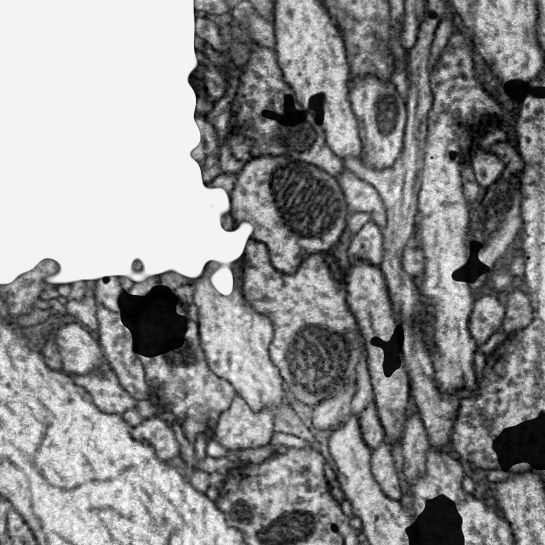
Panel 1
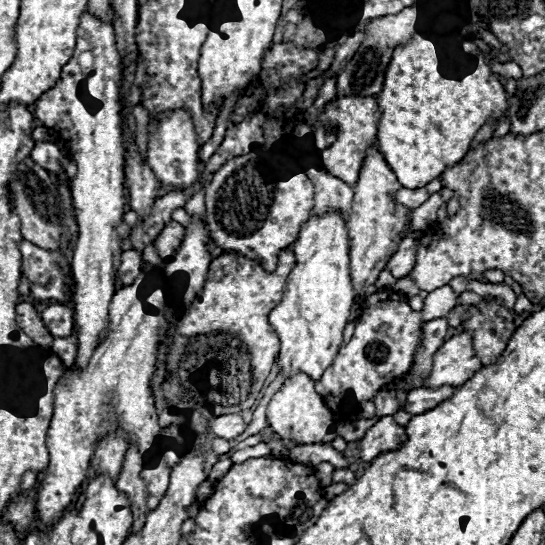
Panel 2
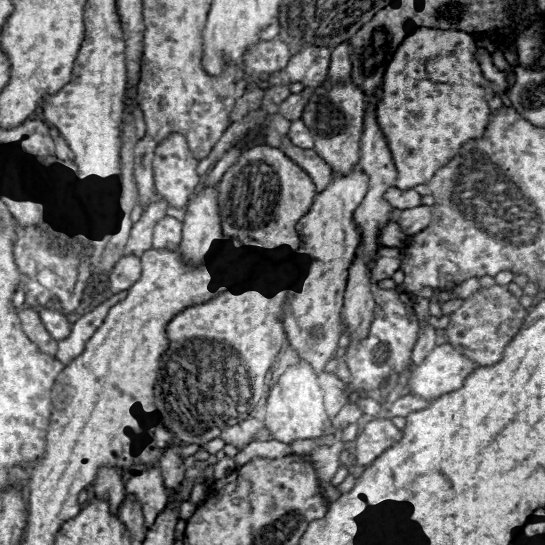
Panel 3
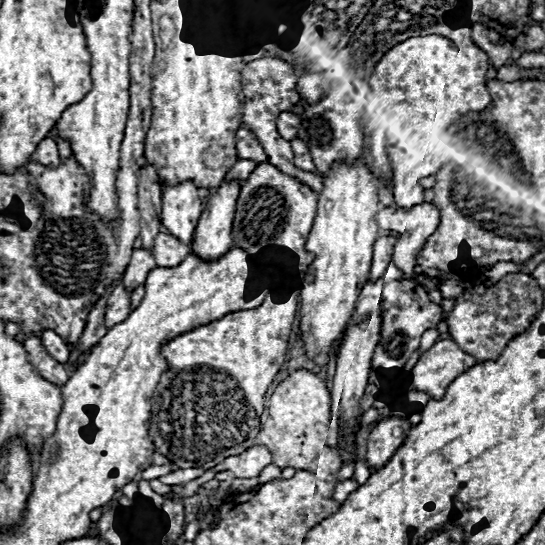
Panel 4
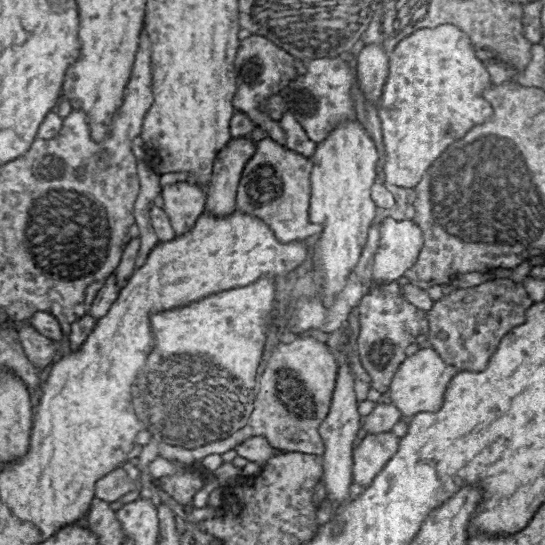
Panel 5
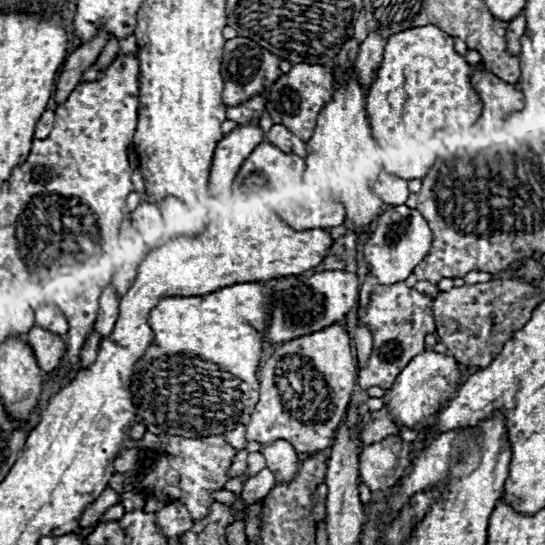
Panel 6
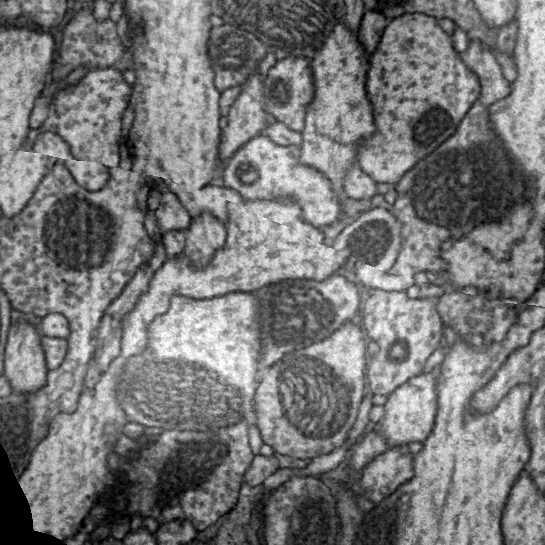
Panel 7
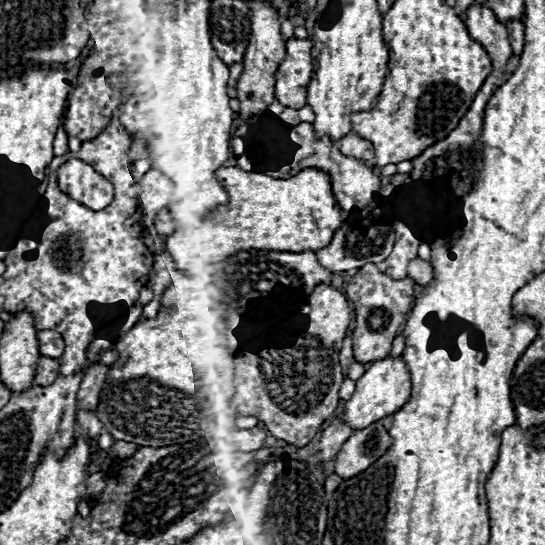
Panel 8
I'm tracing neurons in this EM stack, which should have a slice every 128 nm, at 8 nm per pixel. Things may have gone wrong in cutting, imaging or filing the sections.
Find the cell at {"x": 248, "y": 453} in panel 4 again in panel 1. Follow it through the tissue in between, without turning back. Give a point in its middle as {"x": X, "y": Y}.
{"x": 329, "y": 412}

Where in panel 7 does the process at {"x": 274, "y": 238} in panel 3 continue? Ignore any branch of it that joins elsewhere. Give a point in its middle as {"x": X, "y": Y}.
{"x": 261, "y": 172}

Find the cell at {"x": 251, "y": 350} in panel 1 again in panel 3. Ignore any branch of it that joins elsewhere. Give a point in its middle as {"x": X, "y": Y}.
{"x": 313, "y": 311}

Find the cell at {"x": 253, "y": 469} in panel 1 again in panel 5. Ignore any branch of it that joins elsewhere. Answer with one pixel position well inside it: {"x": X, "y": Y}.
{"x": 265, "y": 518}

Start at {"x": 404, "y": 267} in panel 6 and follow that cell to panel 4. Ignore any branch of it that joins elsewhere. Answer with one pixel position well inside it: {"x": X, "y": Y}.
{"x": 420, "y": 222}

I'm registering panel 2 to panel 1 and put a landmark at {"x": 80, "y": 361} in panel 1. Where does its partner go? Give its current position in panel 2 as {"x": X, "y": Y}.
{"x": 464, "y": 361}

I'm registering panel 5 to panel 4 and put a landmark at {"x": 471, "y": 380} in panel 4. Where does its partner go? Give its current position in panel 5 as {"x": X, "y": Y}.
{"x": 458, "y": 388}

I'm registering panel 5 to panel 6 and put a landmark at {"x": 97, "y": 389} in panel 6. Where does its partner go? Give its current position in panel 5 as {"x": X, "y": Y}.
{"x": 88, "y": 392}

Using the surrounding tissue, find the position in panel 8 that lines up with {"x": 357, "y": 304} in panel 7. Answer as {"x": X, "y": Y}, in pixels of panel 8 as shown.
{"x": 335, "y": 278}

